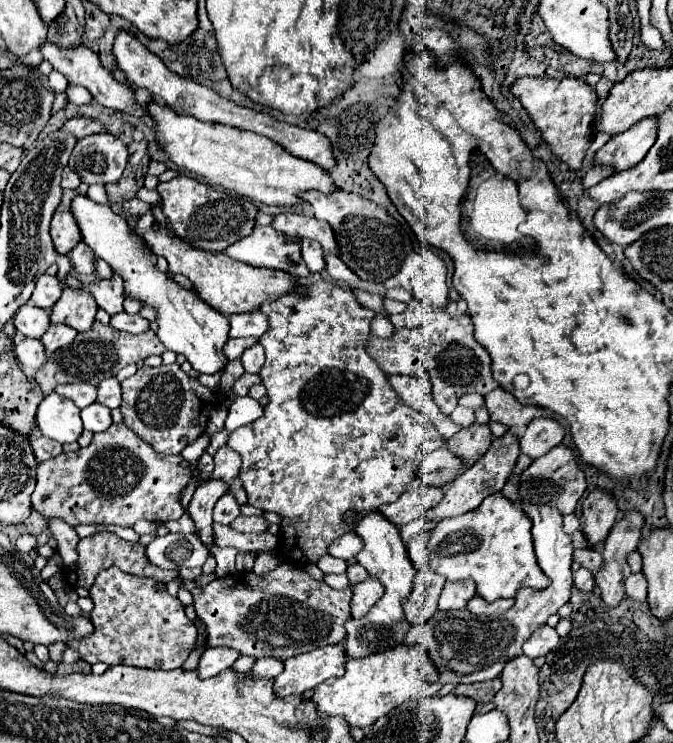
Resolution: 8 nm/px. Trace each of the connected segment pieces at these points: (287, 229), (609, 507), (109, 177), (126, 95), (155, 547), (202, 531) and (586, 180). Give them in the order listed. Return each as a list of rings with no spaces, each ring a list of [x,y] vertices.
[[[281,213],[273,219],[273,227],[279,233],[291,235],[291,237],[309,237],[321,243],[323,251],[337,251],[337,239],[333,237],[333,229],[325,225],[325,221],[297,215],[297,213]]]
[[[595,489],[583,501],[583,525],[581,531],[587,537],[587,543],[595,547],[603,543],[617,519],[617,499],[601,489]]]
[[[97,133],[79,139],[69,159],[69,167],[87,185],[117,181],[123,175],[125,165],[127,147],[111,133]]]
[[[45,41],[45,45],[41,45],[41,55],[43,59],[47,59],[53,69],[61,71],[69,83],[75,83],[75,85],[81,85],[85,87],[93,99],[103,105],[103,107],[109,107],[109,109],[115,109],[115,111],[121,111],[121,113],[127,113],[127,115],[133,115],[133,117],[149,117],[149,103],[151,101],[145,101],[145,103],[139,103],[137,97],[135,97],[135,89],[117,81],[99,61],[99,57],[87,49],[85,45],[77,45],[73,49],[61,49],[59,45],[53,45],[49,41]]]
[[[169,533],[165,537],[155,537],[145,547],[145,557],[149,563],[161,569],[203,567],[207,559],[207,551],[197,539],[197,535]]]
[[[211,477],[209,481],[205,481],[205,485],[199,485],[195,489],[195,495],[189,503],[189,515],[197,525],[199,531],[199,539],[205,545],[213,545],[213,533],[211,533],[211,525],[213,525],[213,507],[215,503],[227,493],[227,485],[225,481],[217,481],[215,477]]]
[[[595,165],[595,167],[589,169],[587,175],[583,177],[583,185],[585,185],[585,187],[593,187],[593,185],[597,185],[599,181],[603,181],[603,177],[609,177],[613,171],[615,171],[615,169],[613,169],[611,165],[607,165],[607,167]]]

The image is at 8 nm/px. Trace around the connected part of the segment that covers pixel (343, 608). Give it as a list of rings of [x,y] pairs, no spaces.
[[[293,563],[277,565],[265,575],[239,571],[203,587],[195,581],[181,579],[179,587],[193,595],[195,613],[207,627],[209,647],[233,647],[241,655],[255,659],[275,657],[279,661],[317,647],[341,643],[345,639],[345,621],[353,597],[351,587],[331,589]]]

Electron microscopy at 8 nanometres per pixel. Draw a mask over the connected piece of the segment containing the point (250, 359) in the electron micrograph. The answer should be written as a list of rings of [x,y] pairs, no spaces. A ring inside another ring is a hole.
[[[257,343],[253,347],[249,347],[243,357],[241,357],[241,363],[243,363],[243,369],[247,373],[259,373],[261,371],[261,365],[265,361],[265,353],[263,353],[263,347]]]

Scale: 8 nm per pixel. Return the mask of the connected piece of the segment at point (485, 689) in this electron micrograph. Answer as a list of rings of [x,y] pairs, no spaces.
[[[495,677],[493,681],[481,681],[481,683],[473,683],[473,685],[459,685],[455,689],[455,693],[471,697],[477,703],[489,703],[489,701],[493,701],[493,697],[499,689],[501,689],[501,677]]]

